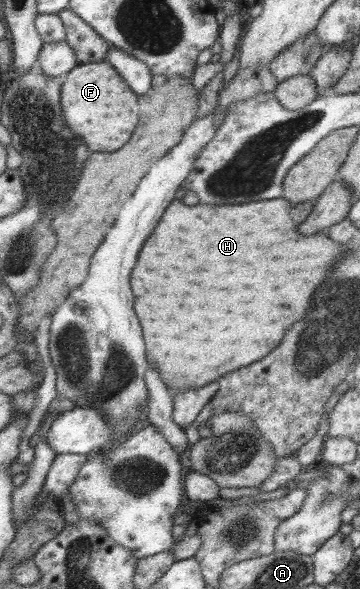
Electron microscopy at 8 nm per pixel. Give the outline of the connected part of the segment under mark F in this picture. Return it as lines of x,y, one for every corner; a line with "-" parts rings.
108,62
78,64
61,81
62,118
84,140
88,150
114,152
128,142
138,122
138,100

